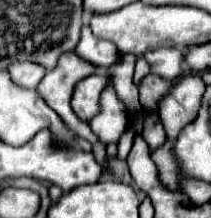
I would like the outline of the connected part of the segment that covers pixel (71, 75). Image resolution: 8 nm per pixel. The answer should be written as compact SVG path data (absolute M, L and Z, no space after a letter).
M68 52L68 54L62 54L60 56L60 62L58 62L58 66L54 68L54 70L50 70L50 72L46 72L46 76L40 80L40 86L36 88L38 90L38 94L44 98L44 102L64 120L64 124L74 132L74 134L78 134L78 136L82 136L82 138L86 138L88 142L92 142L92 151L94 153L96 161L103 166L103 168L107 167L106 160L106 148L99 141L96 140L96 136L92 134L92 130L90 130L90 126L86 124L86 122L80 122L78 118L76 118L76 114L74 114L74 110L70 108L70 98L72 98L72 90L74 90L74 86L76 86L76 82L78 80L82 80L82 78L86 78L88 74L92 74L92 72L96 72L96 68L90 64L90 62L84 62L82 58L78 58L74 52Z

